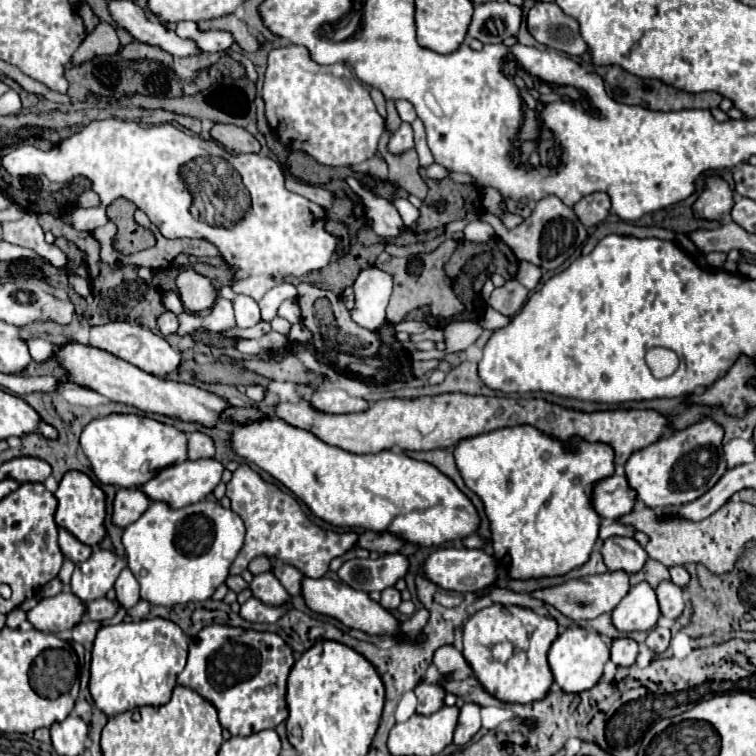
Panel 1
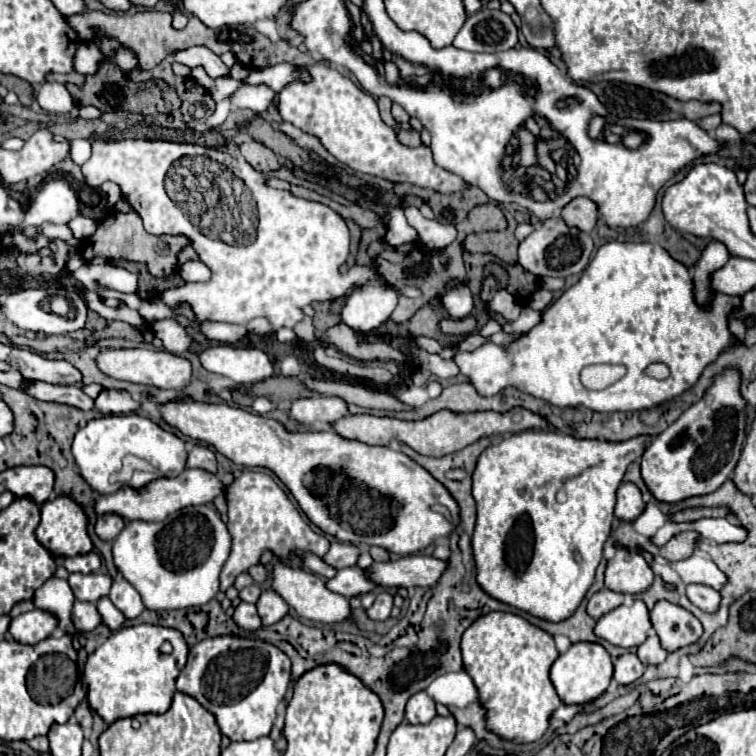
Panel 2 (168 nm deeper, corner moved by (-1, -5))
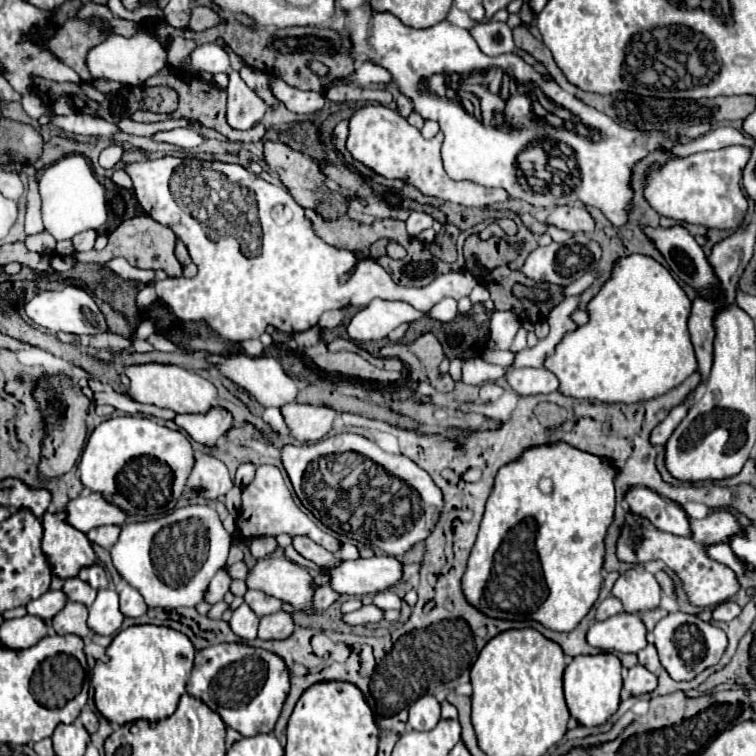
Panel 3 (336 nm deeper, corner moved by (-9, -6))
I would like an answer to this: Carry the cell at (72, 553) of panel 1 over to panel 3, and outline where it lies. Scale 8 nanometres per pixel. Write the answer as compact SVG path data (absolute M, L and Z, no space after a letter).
M94 563L94 565L90 565L90 567L84 567L78 577L80 577L82 581L90 583L94 589L100 589L102 585L108 585L106 571L104 571L102 565L98 565L98 563Z

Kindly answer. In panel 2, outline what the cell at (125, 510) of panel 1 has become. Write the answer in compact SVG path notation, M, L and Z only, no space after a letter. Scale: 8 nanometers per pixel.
M106 514L106 516L100 516L96 520L96 526L94 526L94 532L102 538L102 540L114 540L124 528L124 520L120 516L114 516L114 514Z

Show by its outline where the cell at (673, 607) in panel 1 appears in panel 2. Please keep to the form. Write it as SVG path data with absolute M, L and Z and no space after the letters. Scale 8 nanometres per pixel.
M660 600L654 606L654 610L650 612L650 622L660 638L660 646L668 654L684 646L696 644L704 632L700 620L694 614L666 600Z

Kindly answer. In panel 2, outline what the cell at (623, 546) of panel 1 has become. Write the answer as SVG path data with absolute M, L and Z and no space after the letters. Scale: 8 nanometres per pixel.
M618 548L616 556L606 566L606 588L614 590L614 592L620 592L620 594L640 594L640 592L646 592L652 586L652 580L654 580L652 568L636 552L628 552L628 550L620 550Z

